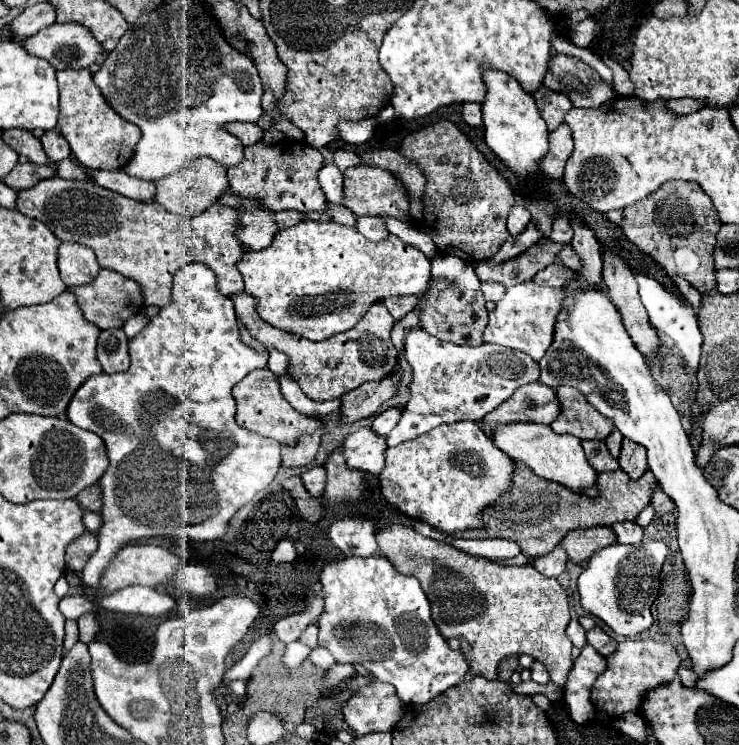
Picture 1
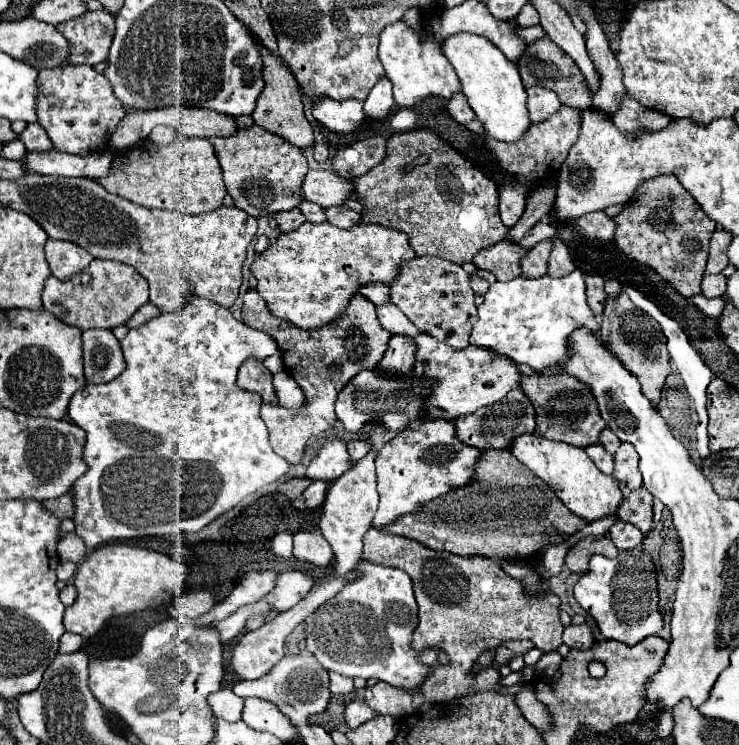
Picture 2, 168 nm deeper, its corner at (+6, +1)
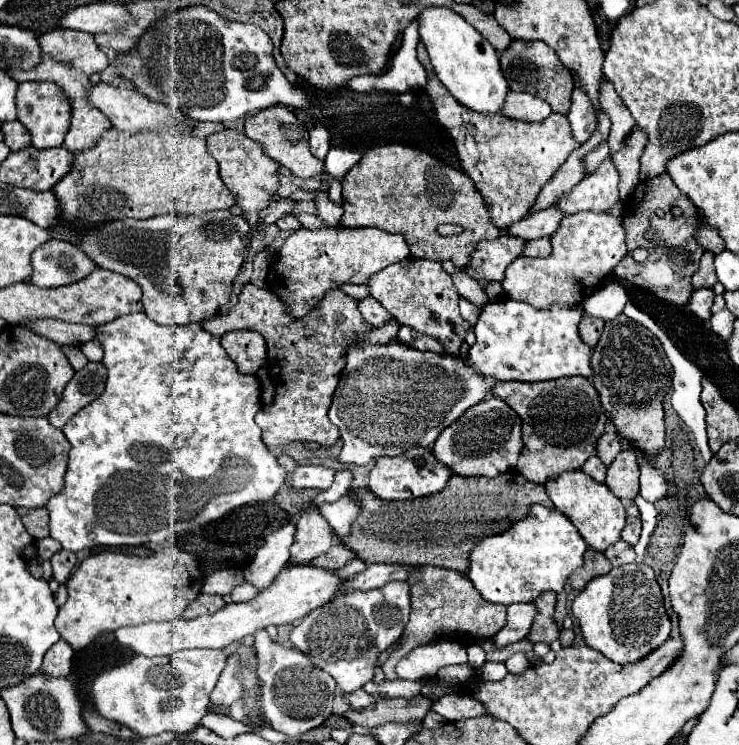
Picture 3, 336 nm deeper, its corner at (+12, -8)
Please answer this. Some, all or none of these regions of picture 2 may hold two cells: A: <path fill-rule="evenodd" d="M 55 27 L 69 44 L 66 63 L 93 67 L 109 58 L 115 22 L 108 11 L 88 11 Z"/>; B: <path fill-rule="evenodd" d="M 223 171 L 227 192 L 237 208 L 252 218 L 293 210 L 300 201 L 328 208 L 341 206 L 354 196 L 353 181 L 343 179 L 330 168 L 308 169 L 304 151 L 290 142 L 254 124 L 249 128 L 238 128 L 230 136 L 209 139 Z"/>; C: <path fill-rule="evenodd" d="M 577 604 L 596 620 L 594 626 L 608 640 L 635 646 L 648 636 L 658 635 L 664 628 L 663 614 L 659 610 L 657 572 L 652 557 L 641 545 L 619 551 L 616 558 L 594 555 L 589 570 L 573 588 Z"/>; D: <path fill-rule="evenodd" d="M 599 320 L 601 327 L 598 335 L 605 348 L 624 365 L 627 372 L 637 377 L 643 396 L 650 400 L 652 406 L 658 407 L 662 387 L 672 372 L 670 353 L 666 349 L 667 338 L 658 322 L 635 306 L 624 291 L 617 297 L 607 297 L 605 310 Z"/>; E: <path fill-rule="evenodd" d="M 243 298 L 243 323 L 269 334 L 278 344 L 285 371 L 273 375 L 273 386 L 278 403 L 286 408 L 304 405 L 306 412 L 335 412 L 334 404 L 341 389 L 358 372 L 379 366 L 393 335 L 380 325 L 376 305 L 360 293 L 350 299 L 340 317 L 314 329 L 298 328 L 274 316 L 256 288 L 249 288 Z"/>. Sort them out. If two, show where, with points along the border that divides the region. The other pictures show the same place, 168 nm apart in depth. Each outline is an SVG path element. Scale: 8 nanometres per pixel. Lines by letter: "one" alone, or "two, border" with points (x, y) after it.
A: one
B: two, border (309, 170), (298, 188), (298, 196), (301, 200)
C: one
D: one
E: two, border (284, 371), (301, 390), (304, 398), (302, 400), (303, 404)

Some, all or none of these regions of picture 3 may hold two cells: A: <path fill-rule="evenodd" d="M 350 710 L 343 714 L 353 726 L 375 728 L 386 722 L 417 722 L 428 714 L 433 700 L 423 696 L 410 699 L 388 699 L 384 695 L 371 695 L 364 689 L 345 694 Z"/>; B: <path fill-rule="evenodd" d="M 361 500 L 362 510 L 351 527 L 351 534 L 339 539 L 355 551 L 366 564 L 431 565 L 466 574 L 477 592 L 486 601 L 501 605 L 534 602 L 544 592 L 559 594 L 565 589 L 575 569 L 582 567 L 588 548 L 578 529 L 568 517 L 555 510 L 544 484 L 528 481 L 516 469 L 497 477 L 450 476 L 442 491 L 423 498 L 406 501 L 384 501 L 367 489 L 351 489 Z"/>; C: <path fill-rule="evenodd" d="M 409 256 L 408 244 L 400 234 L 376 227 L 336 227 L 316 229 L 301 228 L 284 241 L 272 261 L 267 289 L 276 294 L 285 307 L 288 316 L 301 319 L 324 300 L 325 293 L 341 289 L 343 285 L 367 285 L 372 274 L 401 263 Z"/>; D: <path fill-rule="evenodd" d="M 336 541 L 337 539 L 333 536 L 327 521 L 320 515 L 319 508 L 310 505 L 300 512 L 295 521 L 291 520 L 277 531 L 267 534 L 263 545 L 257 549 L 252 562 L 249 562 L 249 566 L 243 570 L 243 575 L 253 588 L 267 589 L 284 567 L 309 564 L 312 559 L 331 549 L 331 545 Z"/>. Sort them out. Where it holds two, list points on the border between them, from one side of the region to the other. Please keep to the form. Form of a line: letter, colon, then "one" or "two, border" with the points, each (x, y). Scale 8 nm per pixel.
A: two, border (387, 699), (380, 700), (367, 708), (351, 709)
B: two, border (554, 510), (534, 504), (522, 520), (502, 532), (486, 536), (470, 552), (466, 573)
C: one
D: two, border (295, 521), (293, 541), (289, 549), (290, 564)

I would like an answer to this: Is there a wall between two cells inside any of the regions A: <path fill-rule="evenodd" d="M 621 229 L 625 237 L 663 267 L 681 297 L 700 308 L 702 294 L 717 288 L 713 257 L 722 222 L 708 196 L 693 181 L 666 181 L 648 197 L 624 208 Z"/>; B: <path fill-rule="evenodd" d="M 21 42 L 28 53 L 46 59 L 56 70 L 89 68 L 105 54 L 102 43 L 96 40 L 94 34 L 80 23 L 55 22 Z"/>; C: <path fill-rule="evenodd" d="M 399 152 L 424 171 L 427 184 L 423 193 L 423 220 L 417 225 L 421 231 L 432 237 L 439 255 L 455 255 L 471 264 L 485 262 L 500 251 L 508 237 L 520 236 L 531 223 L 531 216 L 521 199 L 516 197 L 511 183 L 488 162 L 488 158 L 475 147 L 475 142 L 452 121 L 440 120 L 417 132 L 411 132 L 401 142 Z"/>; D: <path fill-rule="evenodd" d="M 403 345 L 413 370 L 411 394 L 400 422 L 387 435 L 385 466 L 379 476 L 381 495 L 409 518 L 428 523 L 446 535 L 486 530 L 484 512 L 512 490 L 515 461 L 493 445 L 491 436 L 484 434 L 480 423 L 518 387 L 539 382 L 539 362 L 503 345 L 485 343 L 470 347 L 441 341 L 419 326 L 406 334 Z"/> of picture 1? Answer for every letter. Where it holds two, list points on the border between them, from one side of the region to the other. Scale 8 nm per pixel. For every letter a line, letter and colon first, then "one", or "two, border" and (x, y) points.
A: two, border (667, 275), (675, 274), (684, 278), (701, 294)
B: one
C: two, border (518, 199), (506, 217), (505, 225), (510, 235)
D: two, border (479, 423), (467, 419), (439, 424), (411, 439), (403, 440), (398, 444), (388, 447)

